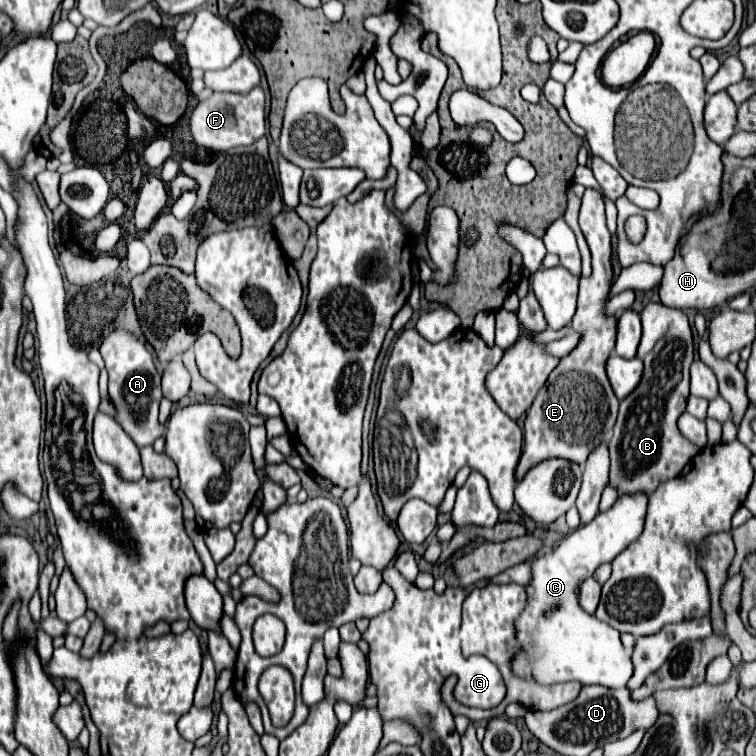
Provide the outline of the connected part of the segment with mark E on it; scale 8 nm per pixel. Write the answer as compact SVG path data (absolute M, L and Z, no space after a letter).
M590 187L582 197L580 229L592 253L592 275L588 279L580 279L578 307L572 319L572 329L582 333L582 339L578 347L560 361L556 371L552 371L548 383L542 387L526 415L526 447L516 467L516 479L522 479L530 467L550 457L564 457L574 463L584 463L584 459L588 459L586 455L608 439L616 423L618 399L608 383L608 377L604 377L604 361L616 343L616 317L606 317L602 313L612 285L612 237L606 229L604 197L600 191Z

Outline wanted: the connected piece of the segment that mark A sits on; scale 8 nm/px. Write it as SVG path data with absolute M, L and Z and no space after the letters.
M112 331L100 345L98 349L92 349L88 353L90 361L94 361L100 369L108 369L110 375L110 401L116 409L114 419L120 423L120 427L132 437L132 441L138 447L144 445L152 445L158 437L164 435L164 425L158 421L158 405L162 399L162 391L160 391L160 373L156 371L154 365L154 357L152 353L146 349L144 343L140 343L136 337L132 337L128 331Z

